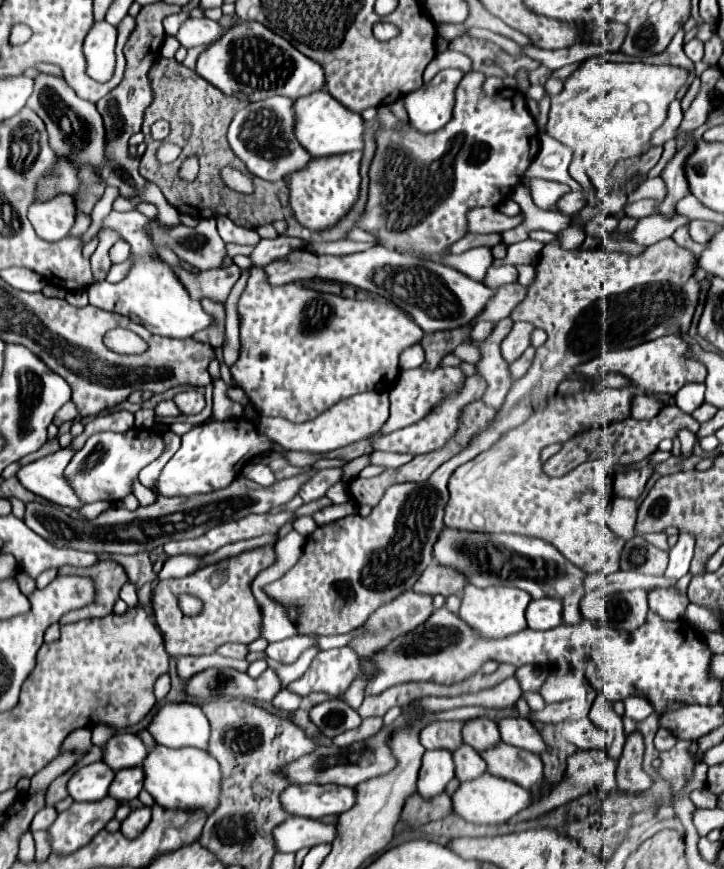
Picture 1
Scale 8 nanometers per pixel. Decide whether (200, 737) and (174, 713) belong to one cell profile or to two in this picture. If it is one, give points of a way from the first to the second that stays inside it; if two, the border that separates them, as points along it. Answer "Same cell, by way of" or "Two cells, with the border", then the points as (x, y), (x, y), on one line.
Same cell, by way of (198, 737)

